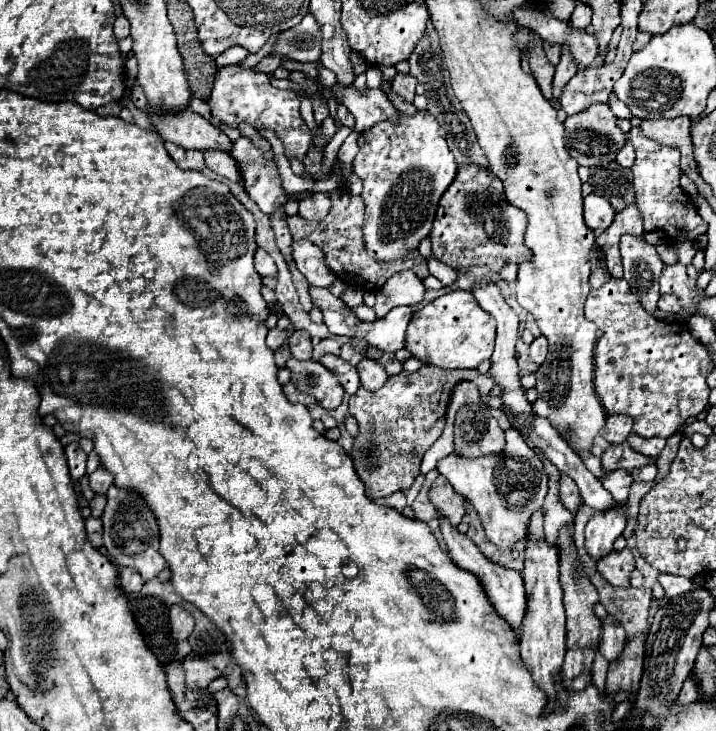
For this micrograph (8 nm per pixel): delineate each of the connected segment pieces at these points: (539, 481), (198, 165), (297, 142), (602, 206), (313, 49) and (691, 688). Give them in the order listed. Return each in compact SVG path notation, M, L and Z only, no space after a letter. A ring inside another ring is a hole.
M508 429L504 453L498 457L478 457L476 461L464 461L462 457L448 455L438 461L440 475L444 475L456 493L460 493L478 513L486 537L500 549L514 547L524 541L530 517L542 507L548 477L534 451L522 441L522 437Z
M166 143L166 151L168 151L168 155L176 161L176 165L178 165L180 169L204 171L204 167L206 167L202 153L188 151L188 149L180 149L178 145L172 145L172 143Z
M242 65L220 67L216 71L214 89L208 103L212 109L212 117L220 121L218 125L220 129L240 127L240 123L248 123L254 129L268 127L282 141L284 153L288 159L304 161L312 145L312 137L310 137L310 129L300 117L300 97L296 97L294 91L274 89L266 73L260 73L254 67L242 67Z
M588 195L584 197L584 221L592 231L602 233L608 229L614 221L614 209L608 203L608 199L598 197L598 195Z
M308 13L300 25L292 27L290 31L284 31L274 47L274 53L278 53L284 59L296 59L302 63L312 63L320 59L320 31L316 29L314 17Z
M688 677L678 695L678 703L680 703L680 707L688 707L694 701L696 701L696 685L692 685L692 677Z

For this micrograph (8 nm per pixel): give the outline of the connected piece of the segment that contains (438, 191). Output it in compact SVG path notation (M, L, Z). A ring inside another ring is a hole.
M420 111L416 113L416 117L402 115L398 123L384 121L380 125L374 125L372 129L366 129L358 137L358 147L360 151L354 157L352 165L354 165L354 173L360 177L364 185L364 191L362 191L362 199L366 205L364 229L362 229L364 249L376 261L400 261L410 251L418 249L420 241L428 237L436 215L436 205L444 189L448 189L448 185L452 183L452 177L456 175L458 165L454 161L454 155L448 149L446 133L440 129L438 121L428 111Z

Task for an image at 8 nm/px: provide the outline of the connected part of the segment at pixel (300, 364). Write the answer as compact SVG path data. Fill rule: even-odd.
M288 359L286 369L292 373L290 381L300 393L312 395L324 409L336 409L342 403L344 389L334 373L318 361Z

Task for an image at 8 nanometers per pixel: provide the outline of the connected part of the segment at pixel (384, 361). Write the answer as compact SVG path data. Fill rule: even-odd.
M384 353L382 357L376 359L376 363L380 363L388 375L394 375L394 373L400 373L402 371L402 363L394 359L394 353Z

